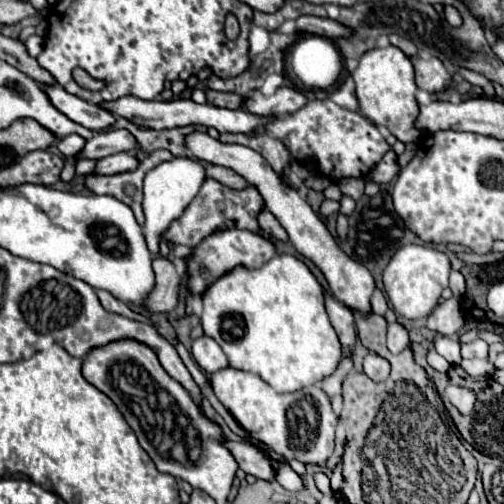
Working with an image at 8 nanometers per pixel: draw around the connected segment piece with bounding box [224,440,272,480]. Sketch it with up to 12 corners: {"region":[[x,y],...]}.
{"region":[[230,442],[236,464],[244,472],[262,480],[272,480],[268,462],[260,450],[252,450],[246,442]]}

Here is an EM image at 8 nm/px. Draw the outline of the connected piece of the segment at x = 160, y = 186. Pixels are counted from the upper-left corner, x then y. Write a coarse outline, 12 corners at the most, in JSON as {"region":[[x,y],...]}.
{"region":[[194,158],[160,162],[144,178],[148,250],[180,218],[204,182]]}

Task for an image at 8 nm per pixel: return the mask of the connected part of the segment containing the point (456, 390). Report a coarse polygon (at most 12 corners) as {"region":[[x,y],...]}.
{"region":[[446,386],[444,397],[464,416],[472,414],[478,394]]}

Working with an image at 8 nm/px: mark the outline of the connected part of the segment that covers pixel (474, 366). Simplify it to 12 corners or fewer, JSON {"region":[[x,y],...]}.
{"region":[[462,359],[474,377],[491,376],[496,367],[487,359]]}

